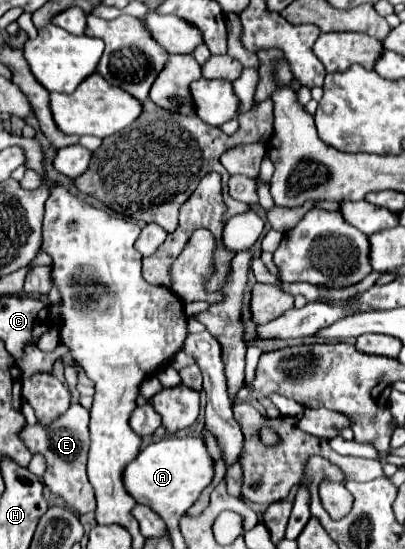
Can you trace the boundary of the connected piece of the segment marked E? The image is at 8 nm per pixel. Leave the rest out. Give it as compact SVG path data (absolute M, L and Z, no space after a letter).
M79 403L71 405L67 413L63 413L51 427L27 425L23 429L23 441L27 443L31 453L43 453L47 457L47 471L43 475L43 483L57 495L67 501L67 507L79 515L89 515L95 511L95 495L93 487L87 479L87 447L89 447L89 411Z

